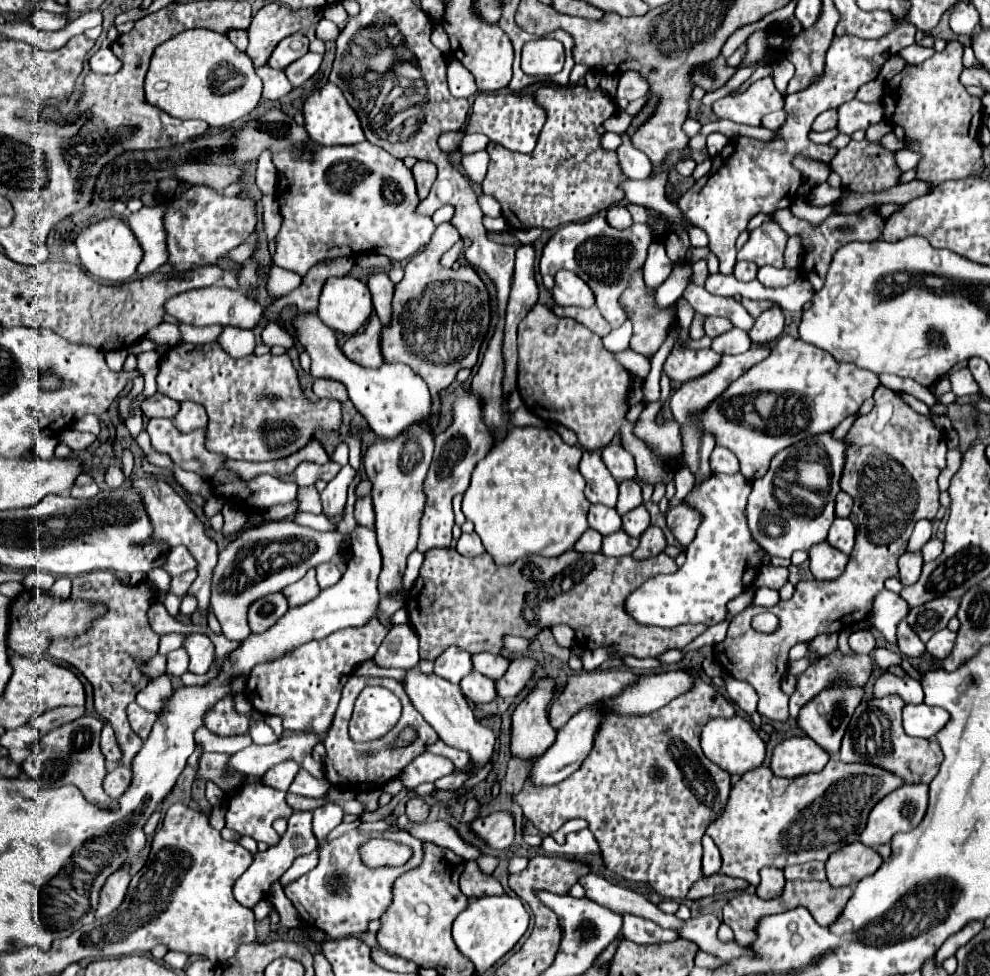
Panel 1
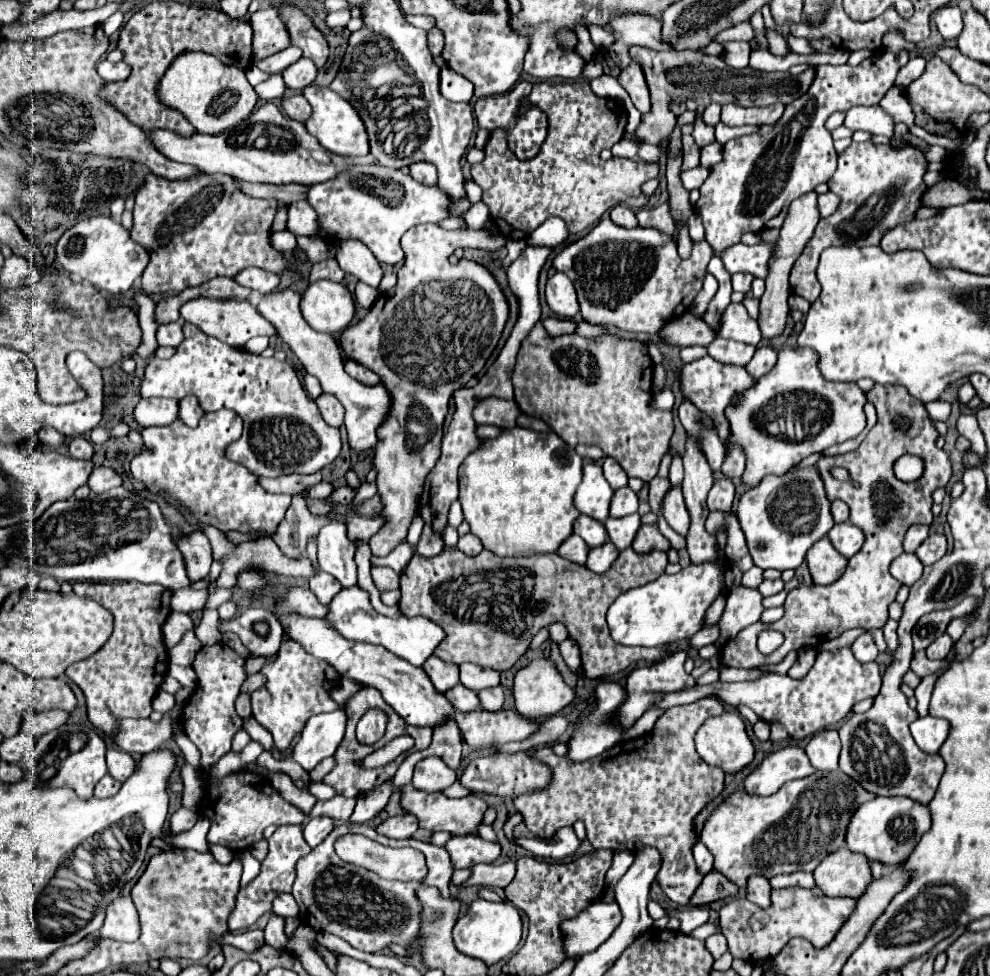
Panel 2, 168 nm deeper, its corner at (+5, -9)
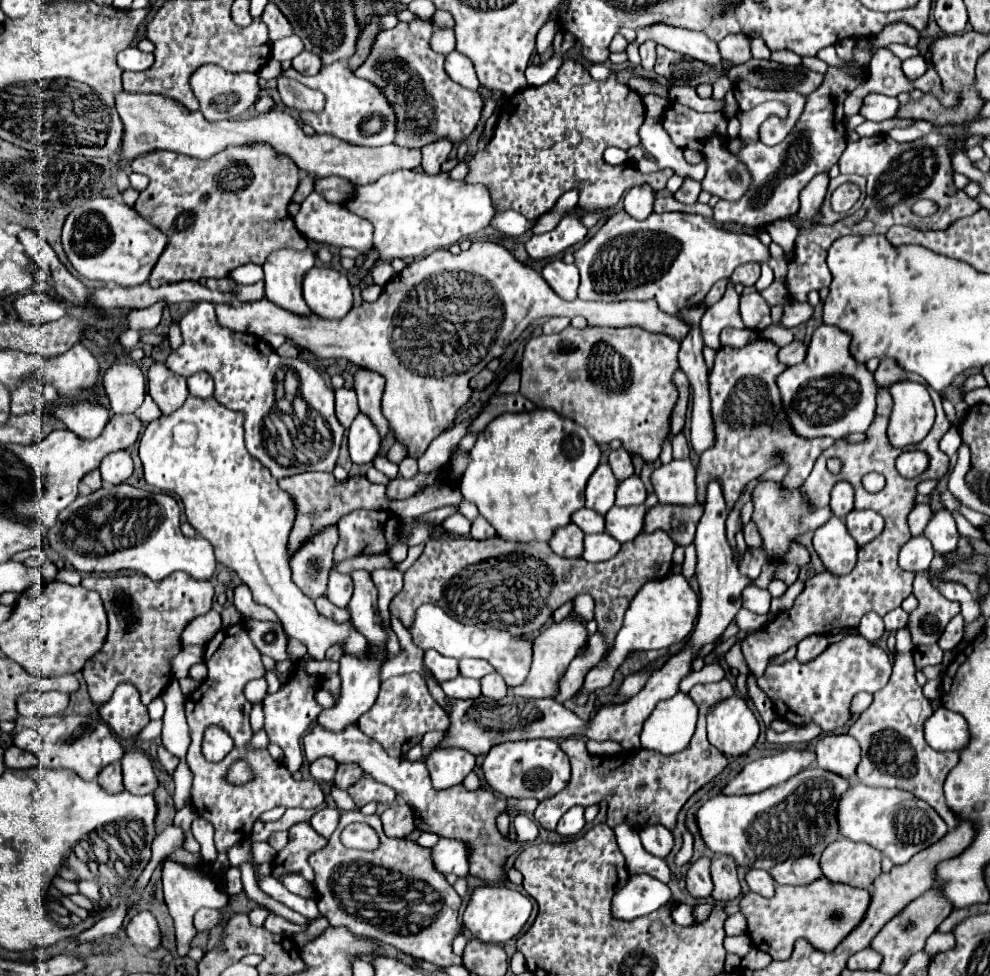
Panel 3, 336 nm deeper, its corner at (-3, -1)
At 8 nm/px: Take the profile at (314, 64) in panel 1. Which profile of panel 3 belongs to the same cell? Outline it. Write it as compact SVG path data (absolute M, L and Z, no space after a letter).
M304 50L304 52L300 52L300 54L292 60L292 66L294 66L298 72L302 72L302 74L312 76L312 74L318 74L318 72L320 72L322 62L320 62L320 58L318 58L314 52Z

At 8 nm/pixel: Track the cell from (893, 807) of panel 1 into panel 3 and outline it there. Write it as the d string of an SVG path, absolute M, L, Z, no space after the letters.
M852 782L848 792L840 796L840 808L836 810L840 834L844 838L874 846L894 864L906 864L914 854L932 846L948 832L948 826L930 804L898 788L870 788L860 782Z

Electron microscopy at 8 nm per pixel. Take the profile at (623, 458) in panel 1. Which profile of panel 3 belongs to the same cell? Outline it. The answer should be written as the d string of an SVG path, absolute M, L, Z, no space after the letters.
M624 448L612 450L610 456L608 456L608 464L610 464L614 476L616 476L620 482L634 474L634 468L632 468L632 456L630 456Z

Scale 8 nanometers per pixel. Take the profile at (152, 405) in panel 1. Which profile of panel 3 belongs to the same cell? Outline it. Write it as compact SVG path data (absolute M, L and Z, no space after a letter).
M154 362L148 370L148 392L160 406L162 414L168 416L178 410L188 398L186 378L164 368L164 362Z

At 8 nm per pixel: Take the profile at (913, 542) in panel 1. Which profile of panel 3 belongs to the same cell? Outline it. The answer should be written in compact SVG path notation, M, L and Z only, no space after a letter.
M916 504L916 508L912 508L912 512L908 516L908 524L910 524L912 536L920 536L930 518L932 518L930 506L928 504Z

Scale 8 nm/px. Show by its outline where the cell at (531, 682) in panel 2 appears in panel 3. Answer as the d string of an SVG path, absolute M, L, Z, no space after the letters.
M568 616L560 622L552 622L546 630L542 630L534 638L534 660L532 660L530 674L522 686L512 689L514 696L522 698L550 698L550 696L554 696L558 690L558 680L566 672L568 664L578 654L578 650L586 644L586 640L588 640L586 624L582 620L578 620L576 616Z

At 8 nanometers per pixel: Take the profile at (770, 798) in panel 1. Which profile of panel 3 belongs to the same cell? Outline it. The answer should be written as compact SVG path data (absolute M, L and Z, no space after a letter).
M806 768L780 786L750 796L718 794L704 802L694 814L706 848L714 854L728 854L738 866L770 870L792 856L820 856L822 850L840 838L836 806L850 780L822 768Z

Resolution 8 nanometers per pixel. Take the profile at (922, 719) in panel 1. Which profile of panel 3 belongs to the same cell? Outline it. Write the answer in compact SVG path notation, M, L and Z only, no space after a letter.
M940 706L928 720L926 720L926 742L940 752L948 752L948 750L964 750L970 742L970 732L968 732L968 724L966 720Z

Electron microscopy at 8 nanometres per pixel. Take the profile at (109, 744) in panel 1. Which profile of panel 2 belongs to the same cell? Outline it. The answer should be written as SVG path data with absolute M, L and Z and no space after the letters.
M108 748L106 750L106 764L108 764L108 774L120 782L124 782L132 772L134 772L134 758L126 752Z

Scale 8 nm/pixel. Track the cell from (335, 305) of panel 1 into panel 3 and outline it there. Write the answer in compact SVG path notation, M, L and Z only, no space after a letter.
M314 266L302 280L302 296L308 308L324 318L342 318L352 308L352 288L346 274Z

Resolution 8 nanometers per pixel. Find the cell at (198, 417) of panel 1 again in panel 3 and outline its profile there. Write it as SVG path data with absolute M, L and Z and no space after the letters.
M196 372L188 378L188 390L192 396L210 398L214 394L214 380L208 376L208 372Z

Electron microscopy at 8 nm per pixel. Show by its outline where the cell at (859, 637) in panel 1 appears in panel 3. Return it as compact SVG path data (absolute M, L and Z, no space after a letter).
M868 612L868 614L862 618L858 630L860 630L860 634L862 634L868 642L876 642L876 640L884 634L884 622L882 622L882 618L880 618L876 612Z

